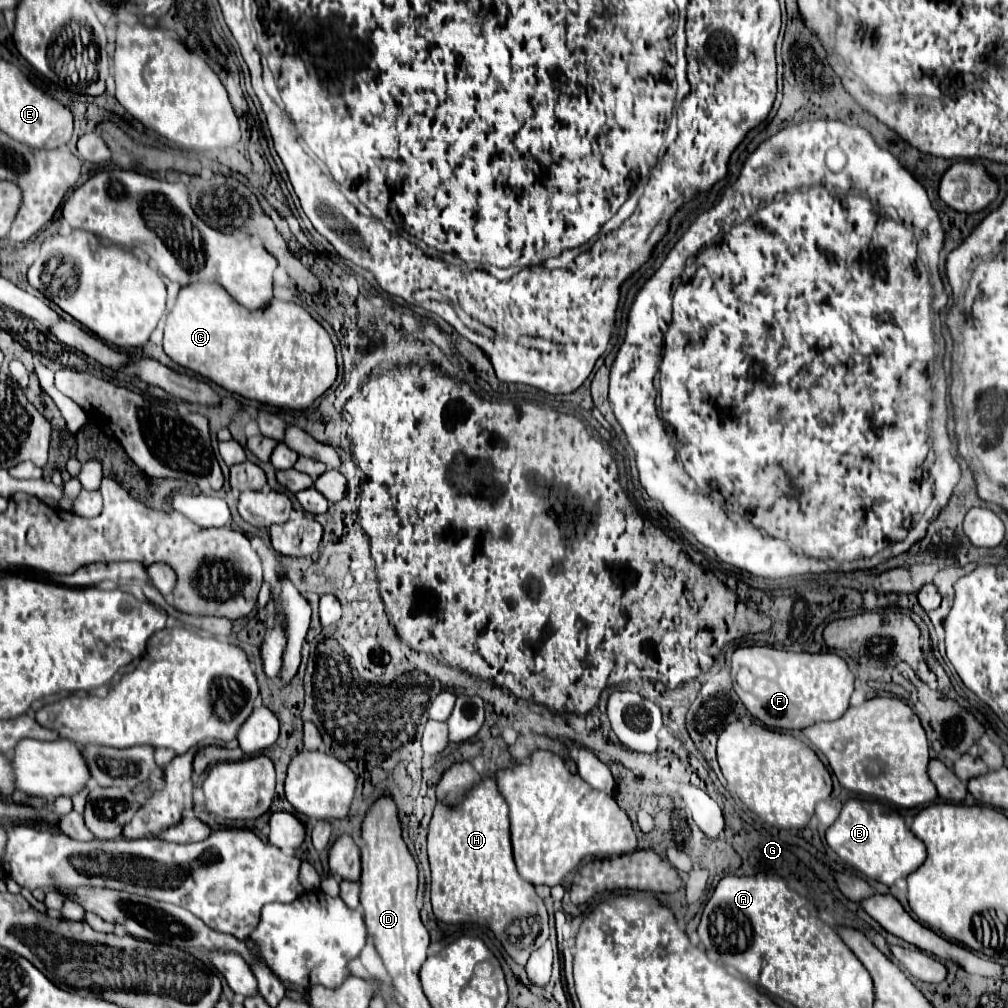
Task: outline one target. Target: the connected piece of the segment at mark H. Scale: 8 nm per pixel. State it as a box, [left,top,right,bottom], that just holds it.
[427,778,549,966]

